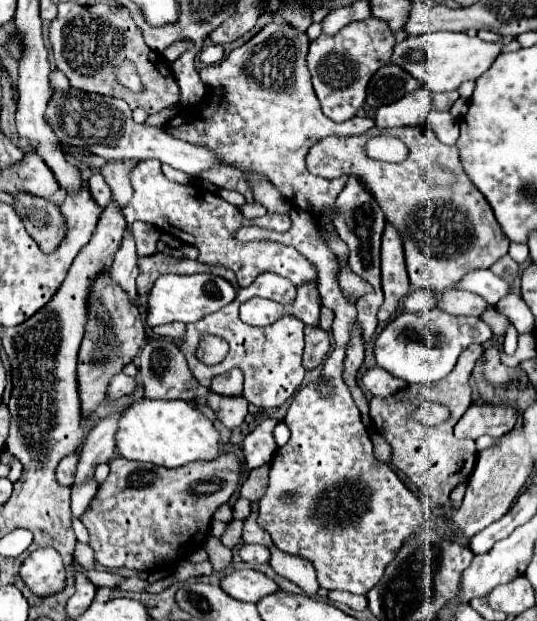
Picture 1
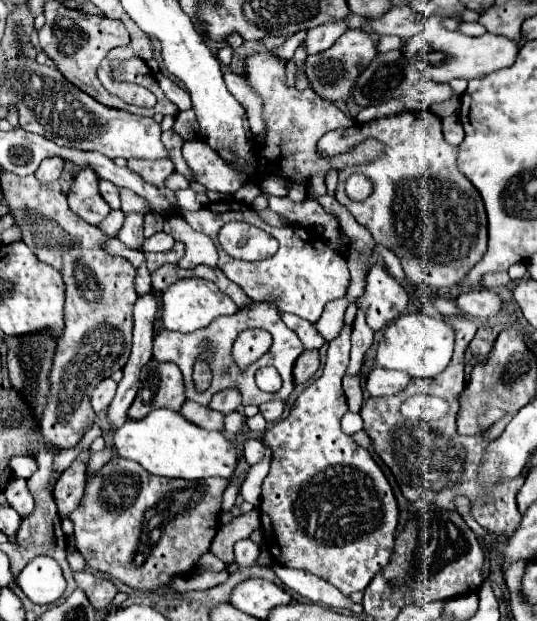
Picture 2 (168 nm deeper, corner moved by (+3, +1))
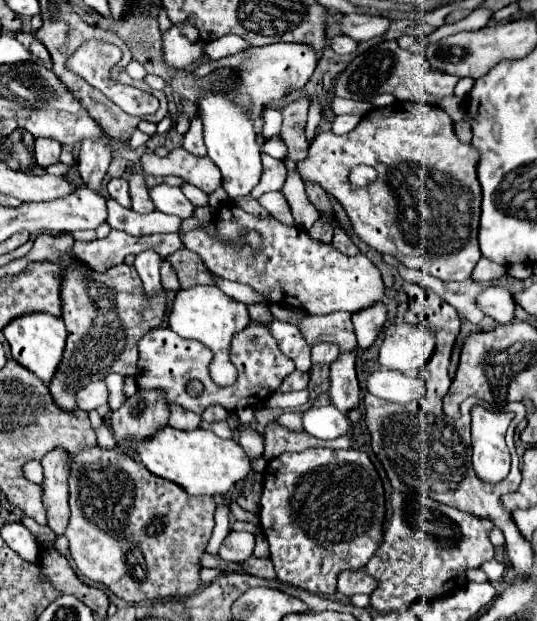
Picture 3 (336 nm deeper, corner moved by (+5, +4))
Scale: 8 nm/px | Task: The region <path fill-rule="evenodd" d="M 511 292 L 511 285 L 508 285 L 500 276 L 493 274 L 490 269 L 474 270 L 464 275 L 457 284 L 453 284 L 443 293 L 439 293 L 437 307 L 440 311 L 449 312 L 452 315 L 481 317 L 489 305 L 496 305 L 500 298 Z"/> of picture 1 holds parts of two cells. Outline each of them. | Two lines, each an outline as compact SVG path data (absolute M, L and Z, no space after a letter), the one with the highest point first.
M481 269L468 272L457 284L453 284L450 290L465 290L478 296L482 296L489 305L496 305L500 298L512 292L511 285L508 285L503 278L496 276L490 269Z
M450 290L439 293L437 307L440 311L452 315L481 317L489 307L488 302L472 292L465 290Z

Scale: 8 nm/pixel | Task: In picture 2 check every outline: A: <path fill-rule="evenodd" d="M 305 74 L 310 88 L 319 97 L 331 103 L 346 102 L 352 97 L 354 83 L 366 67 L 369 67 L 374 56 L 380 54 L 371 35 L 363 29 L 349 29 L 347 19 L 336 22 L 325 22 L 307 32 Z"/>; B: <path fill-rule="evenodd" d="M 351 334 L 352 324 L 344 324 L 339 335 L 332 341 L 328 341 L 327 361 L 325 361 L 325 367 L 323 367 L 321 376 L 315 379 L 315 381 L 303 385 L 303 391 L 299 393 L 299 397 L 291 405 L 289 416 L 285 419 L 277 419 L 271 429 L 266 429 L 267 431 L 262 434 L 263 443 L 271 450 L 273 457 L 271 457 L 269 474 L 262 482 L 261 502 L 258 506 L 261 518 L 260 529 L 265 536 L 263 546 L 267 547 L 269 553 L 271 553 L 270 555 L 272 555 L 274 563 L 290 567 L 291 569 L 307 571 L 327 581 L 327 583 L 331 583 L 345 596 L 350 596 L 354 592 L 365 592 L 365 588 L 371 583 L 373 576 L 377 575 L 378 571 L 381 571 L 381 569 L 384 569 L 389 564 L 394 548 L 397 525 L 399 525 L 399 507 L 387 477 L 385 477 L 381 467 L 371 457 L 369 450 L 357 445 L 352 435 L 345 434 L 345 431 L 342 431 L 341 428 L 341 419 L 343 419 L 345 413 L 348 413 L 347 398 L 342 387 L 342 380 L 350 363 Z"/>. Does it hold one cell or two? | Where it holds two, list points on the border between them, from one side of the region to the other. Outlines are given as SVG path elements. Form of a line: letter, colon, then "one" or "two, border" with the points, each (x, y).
A: two, border (348, 29), (325, 50), (308, 55)
B: one

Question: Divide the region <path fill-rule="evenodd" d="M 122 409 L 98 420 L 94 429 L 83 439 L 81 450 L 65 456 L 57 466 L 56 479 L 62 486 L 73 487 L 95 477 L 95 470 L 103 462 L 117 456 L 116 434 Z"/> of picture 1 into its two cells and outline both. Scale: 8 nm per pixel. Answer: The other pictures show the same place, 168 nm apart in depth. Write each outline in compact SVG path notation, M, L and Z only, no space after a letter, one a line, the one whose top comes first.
M122 409L113 411L98 420L94 429L83 439L79 453L79 462L75 472L75 484L81 484L95 477L95 470L103 462L117 456L116 434L119 427Z
M79 453L65 456L57 466L56 479L62 486L73 487L75 485L75 472L79 462Z

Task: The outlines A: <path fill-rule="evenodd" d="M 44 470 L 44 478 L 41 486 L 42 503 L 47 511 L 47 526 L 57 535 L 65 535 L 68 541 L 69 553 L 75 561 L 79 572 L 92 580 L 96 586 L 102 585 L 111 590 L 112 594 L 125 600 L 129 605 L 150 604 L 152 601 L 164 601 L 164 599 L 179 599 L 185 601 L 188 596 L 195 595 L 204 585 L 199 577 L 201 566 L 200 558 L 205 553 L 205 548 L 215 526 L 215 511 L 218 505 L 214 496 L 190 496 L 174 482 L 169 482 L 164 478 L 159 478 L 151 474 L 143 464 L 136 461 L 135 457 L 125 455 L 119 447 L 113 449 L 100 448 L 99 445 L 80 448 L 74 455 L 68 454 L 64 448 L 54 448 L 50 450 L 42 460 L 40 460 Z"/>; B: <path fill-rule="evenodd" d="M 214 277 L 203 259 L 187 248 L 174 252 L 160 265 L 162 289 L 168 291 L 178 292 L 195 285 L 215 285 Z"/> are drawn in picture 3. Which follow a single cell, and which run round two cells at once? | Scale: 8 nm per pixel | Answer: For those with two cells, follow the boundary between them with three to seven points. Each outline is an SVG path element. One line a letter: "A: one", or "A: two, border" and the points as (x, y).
A: two, border (69, 454), (67, 456), (67, 466), (69, 468), (67, 475), (69, 521), (64, 534)
B: two, border (166, 259), (177, 275), (180, 289)

